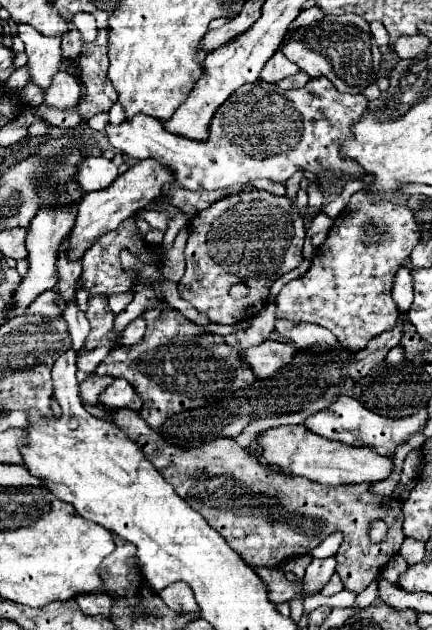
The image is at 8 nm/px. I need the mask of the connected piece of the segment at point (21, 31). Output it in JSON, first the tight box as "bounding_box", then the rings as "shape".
{"bounding_box":[18,25,60,93],"shape":[[[18,25],[18,37],[26,45],[30,83],[40,87],[44,93],[50,89],[52,77],[60,71],[60,37],[44,37],[30,25]]]}

